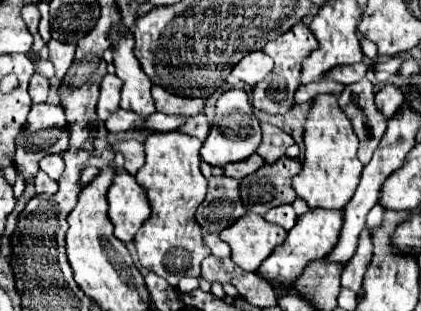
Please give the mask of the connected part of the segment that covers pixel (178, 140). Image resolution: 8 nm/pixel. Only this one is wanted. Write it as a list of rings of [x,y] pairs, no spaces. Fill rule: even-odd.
[[[179,131],[153,133],[145,141],[145,165],[135,175],[151,205],[151,217],[135,235],[139,263],[173,287],[181,277],[199,277],[201,261],[211,253],[209,247],[203,245],[199,223],[195,219],[195,211],[199,203],[203,203],[207,191],[207,179],[199,171],[199,149],[201,141],[191,135]]]

